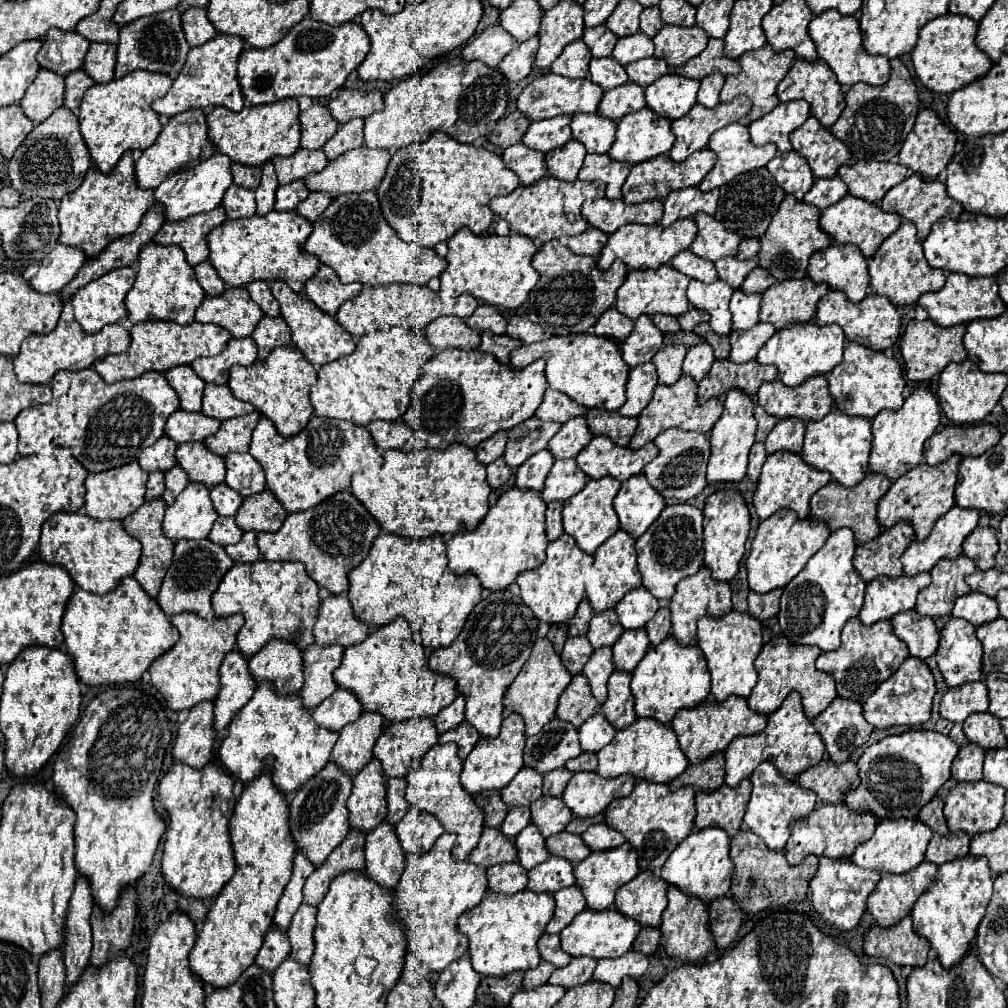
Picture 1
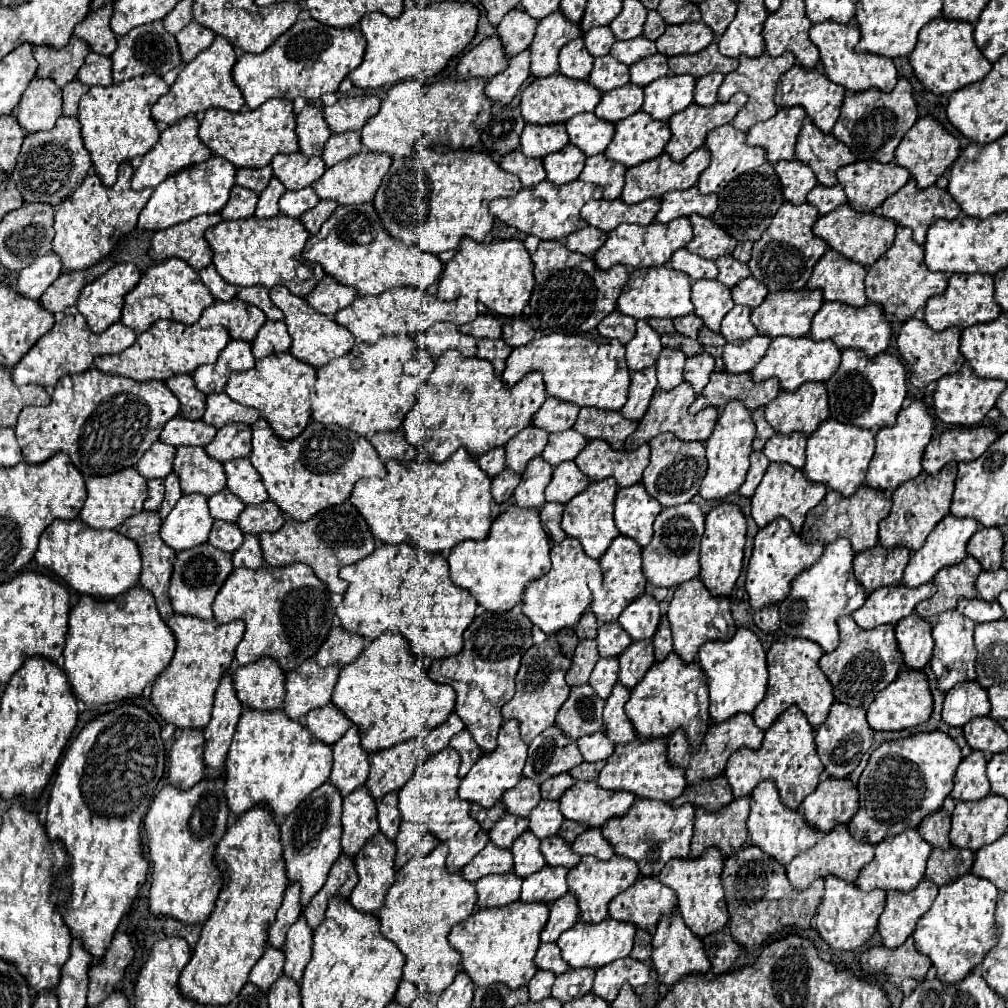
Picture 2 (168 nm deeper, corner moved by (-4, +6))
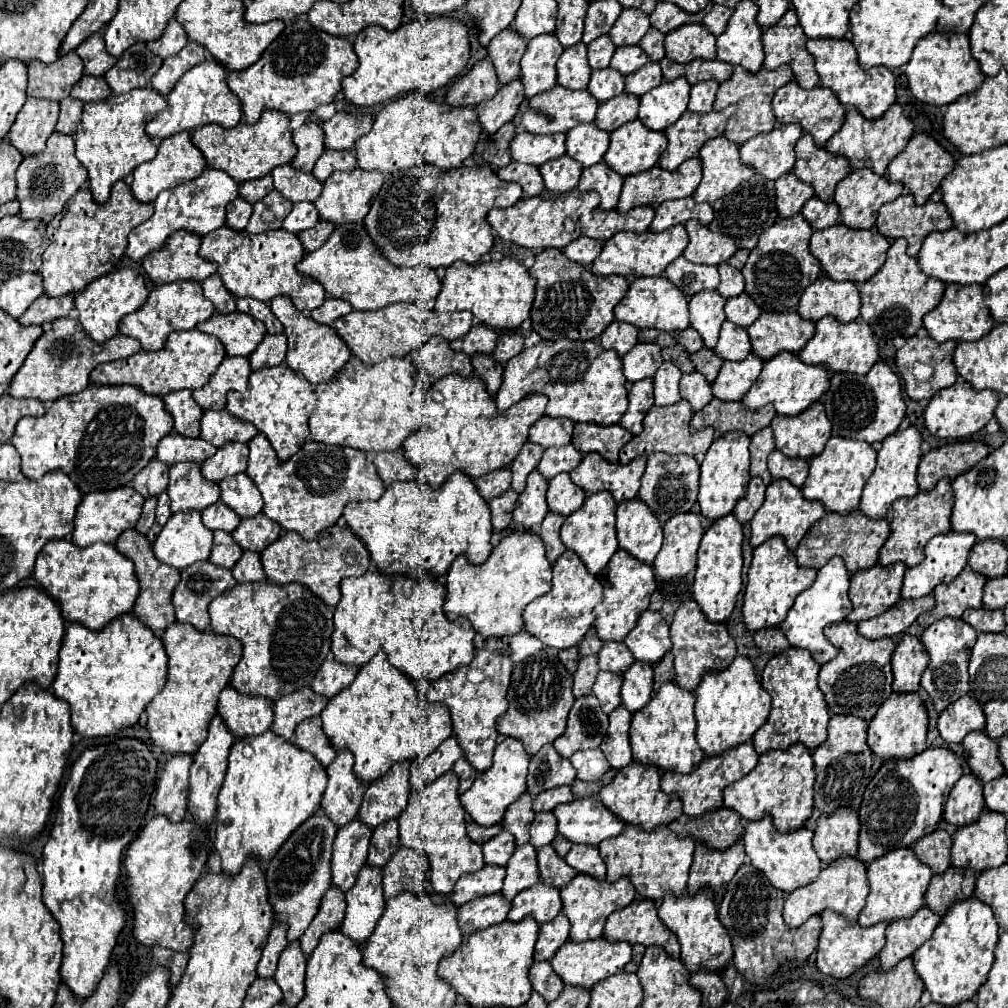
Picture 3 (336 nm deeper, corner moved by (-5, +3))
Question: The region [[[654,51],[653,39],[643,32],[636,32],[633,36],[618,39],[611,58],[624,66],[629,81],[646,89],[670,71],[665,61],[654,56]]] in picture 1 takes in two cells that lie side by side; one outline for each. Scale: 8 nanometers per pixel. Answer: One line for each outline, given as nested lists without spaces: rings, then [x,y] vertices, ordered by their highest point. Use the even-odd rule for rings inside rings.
[[[636,32],[633,36],[618,39],[611,58],[618,61],[619,65],[626,66],[630,62],[654,56],[654,51],[653,39],[648,38],[643,32]]]
[[[656,56],[630,62],[624,68],[626,69],[626,74],[628,74],[629,81],[645,89],[670,71],[668,64],[661,58],[656,58]]]

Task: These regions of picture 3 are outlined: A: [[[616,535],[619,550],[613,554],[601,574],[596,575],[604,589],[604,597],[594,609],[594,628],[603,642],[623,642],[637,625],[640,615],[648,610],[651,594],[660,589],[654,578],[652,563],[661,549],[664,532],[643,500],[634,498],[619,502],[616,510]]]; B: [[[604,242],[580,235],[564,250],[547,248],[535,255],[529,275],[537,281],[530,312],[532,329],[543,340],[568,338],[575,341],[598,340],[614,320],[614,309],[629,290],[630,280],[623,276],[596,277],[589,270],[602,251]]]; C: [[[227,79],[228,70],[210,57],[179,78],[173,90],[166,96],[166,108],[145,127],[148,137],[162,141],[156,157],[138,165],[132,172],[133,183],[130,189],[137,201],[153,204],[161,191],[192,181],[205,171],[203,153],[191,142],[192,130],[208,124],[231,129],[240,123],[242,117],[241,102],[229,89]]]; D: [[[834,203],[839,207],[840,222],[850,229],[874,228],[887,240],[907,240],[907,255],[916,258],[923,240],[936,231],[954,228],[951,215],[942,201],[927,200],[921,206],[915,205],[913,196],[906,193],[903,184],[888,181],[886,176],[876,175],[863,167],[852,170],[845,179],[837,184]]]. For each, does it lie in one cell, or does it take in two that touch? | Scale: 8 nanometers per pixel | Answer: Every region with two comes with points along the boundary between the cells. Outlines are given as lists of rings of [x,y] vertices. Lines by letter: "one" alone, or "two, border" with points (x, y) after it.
A: two, border (619, 550), (621, 549), (641, 563), (644, 562), (651, 566)
B: two, border (562, 250), (569, 259), (579, 262), (588, 268)
C: two, border (190, 133), (185, 130), (172, 134), (162, 140)
D: two, border (905, 193), (901, 193), (878, 209), (874, 227)

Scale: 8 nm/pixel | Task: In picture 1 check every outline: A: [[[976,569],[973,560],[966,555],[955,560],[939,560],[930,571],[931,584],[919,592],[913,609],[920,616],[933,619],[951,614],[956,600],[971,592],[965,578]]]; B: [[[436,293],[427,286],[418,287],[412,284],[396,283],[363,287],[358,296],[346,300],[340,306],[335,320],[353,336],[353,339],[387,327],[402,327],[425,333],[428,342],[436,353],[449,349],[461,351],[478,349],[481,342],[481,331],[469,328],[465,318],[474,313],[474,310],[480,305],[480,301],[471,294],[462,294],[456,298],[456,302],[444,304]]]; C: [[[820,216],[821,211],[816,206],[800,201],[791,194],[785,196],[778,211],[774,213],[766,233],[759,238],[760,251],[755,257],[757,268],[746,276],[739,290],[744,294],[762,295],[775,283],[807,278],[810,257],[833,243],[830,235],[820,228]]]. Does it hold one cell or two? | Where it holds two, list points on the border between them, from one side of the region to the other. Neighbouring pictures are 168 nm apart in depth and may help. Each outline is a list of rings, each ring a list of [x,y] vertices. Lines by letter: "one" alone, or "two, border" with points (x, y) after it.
A: one
B: two, border (464, 319), (456, 315), (441, 315), (424, 330), (425, 332)
C: two, border (757, 267), (765, 269), (777, 282)

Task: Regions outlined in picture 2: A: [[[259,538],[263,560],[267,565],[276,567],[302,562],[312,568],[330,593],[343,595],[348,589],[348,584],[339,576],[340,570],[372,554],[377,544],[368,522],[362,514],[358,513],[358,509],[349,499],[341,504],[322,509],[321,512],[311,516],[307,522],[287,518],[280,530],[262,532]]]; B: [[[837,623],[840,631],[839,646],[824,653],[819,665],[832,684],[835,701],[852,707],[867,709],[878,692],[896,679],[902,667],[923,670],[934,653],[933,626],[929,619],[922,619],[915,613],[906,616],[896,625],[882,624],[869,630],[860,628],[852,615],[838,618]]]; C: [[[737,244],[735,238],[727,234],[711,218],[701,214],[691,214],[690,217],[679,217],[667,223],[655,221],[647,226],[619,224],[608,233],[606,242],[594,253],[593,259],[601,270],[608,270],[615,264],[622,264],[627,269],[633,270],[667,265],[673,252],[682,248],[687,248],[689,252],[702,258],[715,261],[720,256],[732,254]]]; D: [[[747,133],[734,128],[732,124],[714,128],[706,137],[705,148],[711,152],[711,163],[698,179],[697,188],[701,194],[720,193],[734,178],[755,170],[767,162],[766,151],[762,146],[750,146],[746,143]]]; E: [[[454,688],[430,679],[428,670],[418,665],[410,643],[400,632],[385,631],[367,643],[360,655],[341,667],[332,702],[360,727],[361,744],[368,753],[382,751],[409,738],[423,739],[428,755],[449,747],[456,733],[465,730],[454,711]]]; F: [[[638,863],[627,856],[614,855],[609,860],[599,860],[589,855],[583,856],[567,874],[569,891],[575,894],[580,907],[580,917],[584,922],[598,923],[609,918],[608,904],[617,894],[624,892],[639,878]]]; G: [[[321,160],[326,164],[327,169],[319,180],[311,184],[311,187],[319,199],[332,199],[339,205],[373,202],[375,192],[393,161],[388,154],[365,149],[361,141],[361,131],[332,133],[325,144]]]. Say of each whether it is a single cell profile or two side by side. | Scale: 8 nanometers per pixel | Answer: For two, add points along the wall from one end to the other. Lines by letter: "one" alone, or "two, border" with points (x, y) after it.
A: one
B: two, border (895, 625), (895, 640), (901, 651), (904, 665)
C: two, border (689, 217), (692, 237), (687, 243), (687, 247)
D: one
E: two, border (453, 711), (439, 723), (423, 739)
F: one
G: two, border (363, 148), (345, 157), (327, 167)

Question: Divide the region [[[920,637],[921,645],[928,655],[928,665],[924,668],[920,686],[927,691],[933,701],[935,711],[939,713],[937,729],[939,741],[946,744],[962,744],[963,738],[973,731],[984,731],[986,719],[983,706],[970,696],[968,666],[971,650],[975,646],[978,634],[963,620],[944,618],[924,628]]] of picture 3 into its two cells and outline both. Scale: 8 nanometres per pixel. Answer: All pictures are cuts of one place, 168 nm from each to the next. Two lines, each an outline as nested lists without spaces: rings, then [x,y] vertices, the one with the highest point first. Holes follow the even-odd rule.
[[[961,618],[939,619],[939,621],[924,629],[923,635],[918,638],[928,655],[928,665],[927,668],[924,668],[920,686],[927,691],[929,699],[933,701],[935,711],[941,714],[946,711],[947,707],[950,707],[951,703],[954,704],[957,699],[970,694],[968,666],[971,650],[975,646],[978,634]]]
[[[970,694],[957,699],[946,711],[939,714],[937,729],[939,741],[946,744],[962,744],[963,738],[973,731],[984,731],[986,719],[983,706]]]

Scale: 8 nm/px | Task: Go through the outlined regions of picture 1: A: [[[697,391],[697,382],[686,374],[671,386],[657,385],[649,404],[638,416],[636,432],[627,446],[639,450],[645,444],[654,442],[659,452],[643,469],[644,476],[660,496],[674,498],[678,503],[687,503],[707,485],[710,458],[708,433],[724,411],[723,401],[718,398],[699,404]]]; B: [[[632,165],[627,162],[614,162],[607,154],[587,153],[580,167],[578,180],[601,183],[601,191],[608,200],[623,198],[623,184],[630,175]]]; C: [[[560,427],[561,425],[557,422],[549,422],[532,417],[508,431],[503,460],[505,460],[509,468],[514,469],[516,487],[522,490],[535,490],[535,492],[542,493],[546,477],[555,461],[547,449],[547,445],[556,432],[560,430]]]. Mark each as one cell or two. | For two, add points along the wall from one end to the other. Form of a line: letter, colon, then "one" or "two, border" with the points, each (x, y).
A: two, border (707, 434), (671, 427), (664, 429), (652, 440)
B: one
C: two, border (546, 449), (540, 449), (514, 470)

